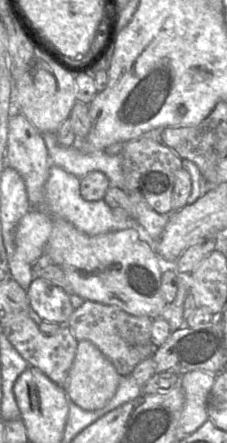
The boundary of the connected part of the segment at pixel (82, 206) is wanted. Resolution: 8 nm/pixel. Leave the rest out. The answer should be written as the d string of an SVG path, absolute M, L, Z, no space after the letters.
M55 165L50 167L45 184L43 208L52 218L62 218L81 232L92 236L139 226L137 221L130 216L126 220L117 221L112 214L112 209L103 199L98 201L84 200L80 195L80 178Z

